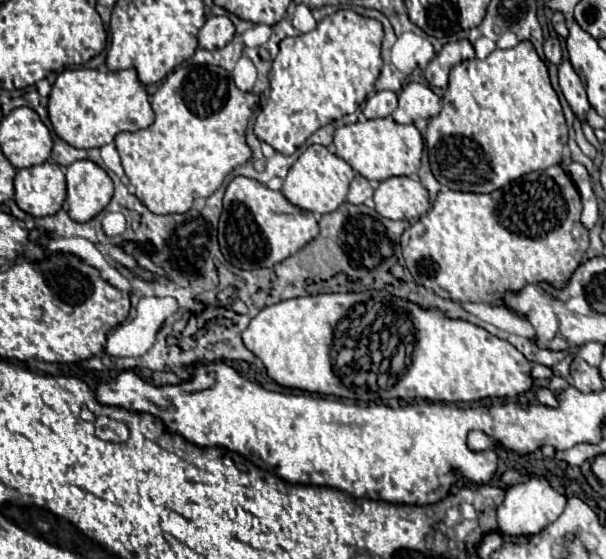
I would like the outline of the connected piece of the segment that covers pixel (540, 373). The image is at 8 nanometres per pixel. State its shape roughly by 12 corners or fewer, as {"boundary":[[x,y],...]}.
{"boundary":[[531,365],[531,377],[537,383],[547,381],[553,373],[545,365]]}

